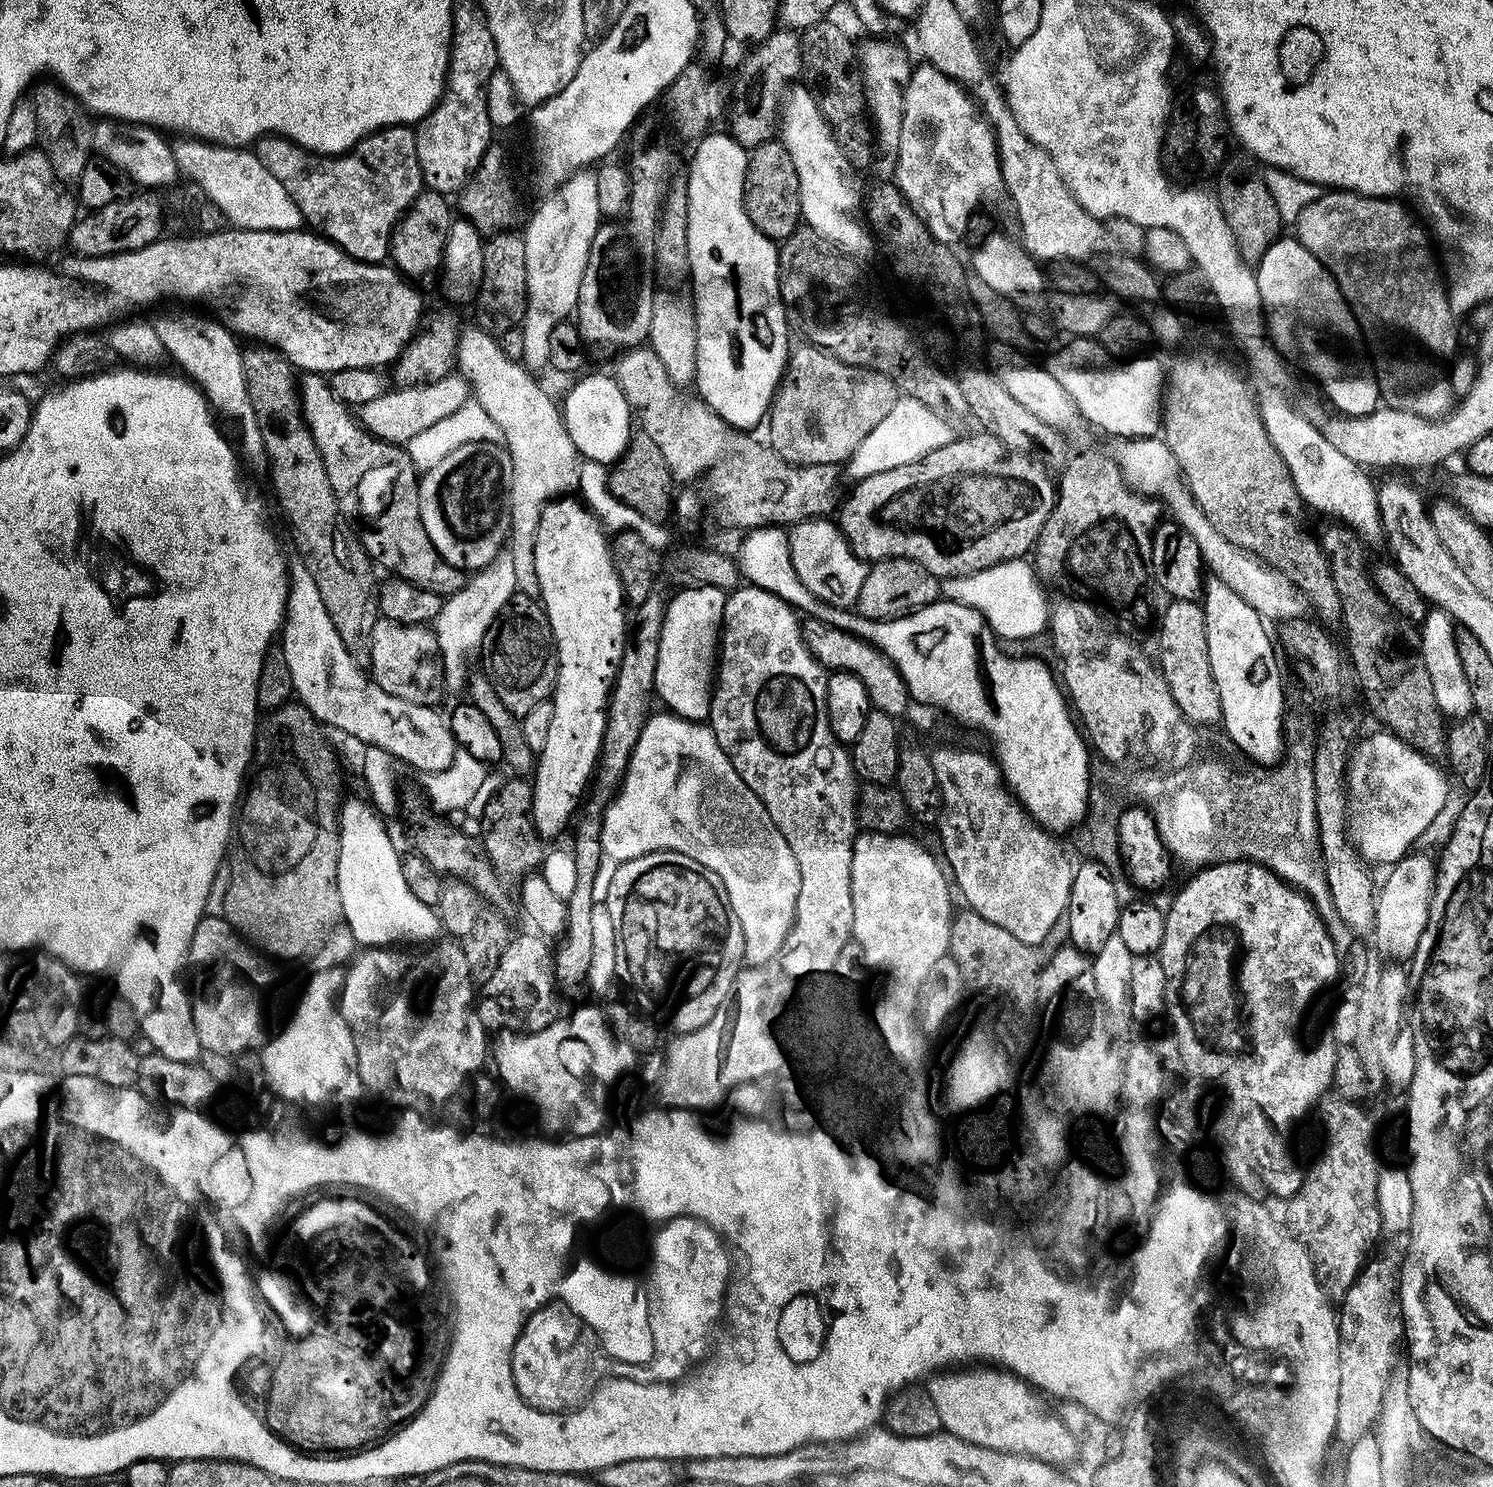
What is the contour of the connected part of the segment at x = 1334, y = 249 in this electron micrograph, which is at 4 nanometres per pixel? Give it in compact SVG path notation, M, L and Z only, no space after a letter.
M1335 189L1325 191L1316 201L1310 202L1298 214L1294 229L1295 239L1335 278L1361 333L1370 340L1375 352L1374 375L1383 405L1428 419L1447 415L1456 397L1447 377L1442 376L1442 365L1457 351L1457 321L1449 308L1447 287L1441 269L1440 272L1436 269L1430 248L1432 242L1425 227L1423 230L1413 222L1397 199Z

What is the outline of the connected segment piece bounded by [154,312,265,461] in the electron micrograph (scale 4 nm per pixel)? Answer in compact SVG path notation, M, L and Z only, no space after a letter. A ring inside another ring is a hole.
M176 312L173 316L156 320L154 325L167 355L177 364L175 367L204 393L209 405L219 415L221 412L226 419L236 423L236 428L240 431L239 451L243 455L245 452L252 460L263 461L265 454L262 430L258 430L258 418L254 414L254 406L250 406L250 394L246 394L242 350L240 346L236 346L238 340L234 333L224 327L219 319L211 320L210 317L199 316L196 312Z

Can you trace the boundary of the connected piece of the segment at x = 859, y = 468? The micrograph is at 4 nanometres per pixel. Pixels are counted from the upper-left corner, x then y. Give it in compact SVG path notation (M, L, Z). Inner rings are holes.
M899 395L889 414L882 418L878 425L859 443L850 460L846 464L846 472L859 482L874 474L884 473L898 466L909 465L918 461L934 450L948 445L954 438L951 426L940 416L931 405L921 402L916 396Z

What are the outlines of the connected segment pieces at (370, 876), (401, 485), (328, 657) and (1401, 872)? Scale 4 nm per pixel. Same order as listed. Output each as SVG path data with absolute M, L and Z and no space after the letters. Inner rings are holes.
M345 799L340 805L340 845L338 846L338 864L336 866L336 885L338 886L338 894L342 900L342 910L346 914L346 922L350 926L352 936L355 938L357 945L367 946L370 948L378 948L381 946L400 946L403 945L403 940L424 940L420 942L433 941L437 934L436 931L441 931L442 920L435 916L433 909L429 905L418 902L418 898L414 898L414 894L410 894L410 890L406 886L406 878L402 878L402 866L400 865L401 853L398 851L397 845L388 837L388 832L384 829L384 824L380 821L381 813L367 799L363 800L348 800Z
M303 373L298 380L298 395L300 412L326 466L326 478L330 478L341 517L357 520L356 536L365 548L361 549L388 574L441 598L462 590L465 573L438 554L426 526L422 526L420 476L407 451L366 431L353 413L348 413L349 405L334 396L321 373Z
M298 558L293 559L290 564L288 595L284 603L284 619L278 644L279 640L279 651L286 658L293 693L299 703L310 710L321 724L340 730L362 741L363 745L380 747L397 761L410 764L422 771L422 774L444 771L449 767L456 753L456 743L445 717L442 714L440 716L431 705L412 703L384 692L365 671L362 672L352 657L355 655L342 642L342 638L338 638L338 630L334 630L330 614L326 614L322 594L318 594L318 586L314 586L314 578L310 578L310 570L306 570L306 566Z
M1419 850L1403 856L1387 869L1388 877L1385 878L1384 885L1379 885L1378 895L1375 897L1374 939L1376 938L1377 948L1375 951L1381 957L1390 956L1390 959L1398 962L1411 961L1418 946L1418 938L1426 926L1432 888L1436 885L1437 861L1430 857L1432 856Z

